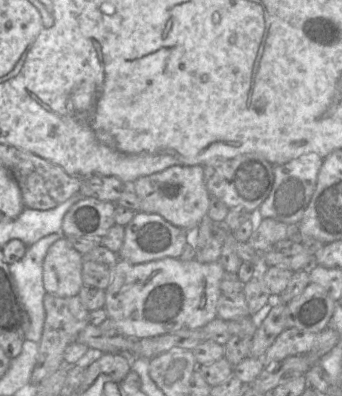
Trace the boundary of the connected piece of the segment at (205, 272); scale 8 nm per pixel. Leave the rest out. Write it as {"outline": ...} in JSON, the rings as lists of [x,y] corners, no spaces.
{"outline":[[[163,258],[131,264],[120,259],[105,290],[104,309],[119,334],[130,338],[143,339],[198,330],[217,318],[217,302],[222,294],[220,283],[224,273],[218,261],[200,263]]]}

